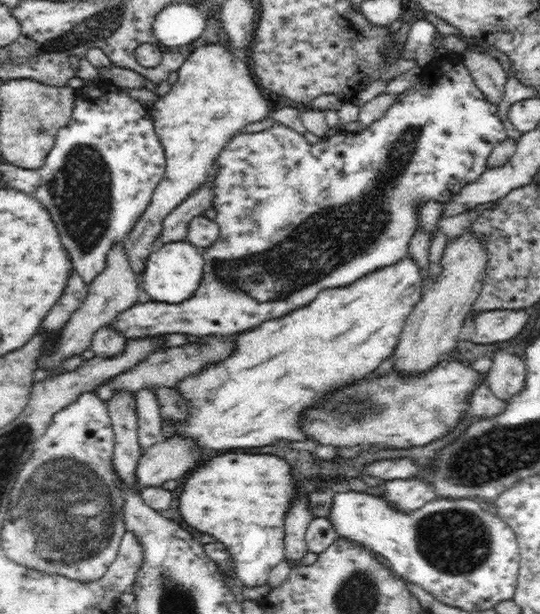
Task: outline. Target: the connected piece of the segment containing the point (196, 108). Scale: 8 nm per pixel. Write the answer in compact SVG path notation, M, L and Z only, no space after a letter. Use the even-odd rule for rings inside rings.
M222 43L195 48L179 69L180 81L150 109L154 132L165 148L165 173L150 205L122 240L130 268L141 276L145 261L163 232L163 221L215 173L215 159L242 127L270 117L268 101L250 75L248 65Z

